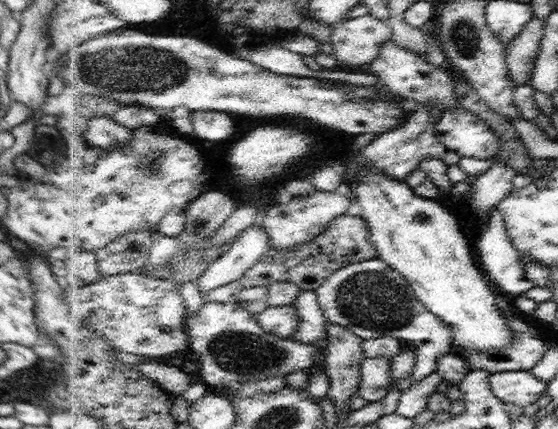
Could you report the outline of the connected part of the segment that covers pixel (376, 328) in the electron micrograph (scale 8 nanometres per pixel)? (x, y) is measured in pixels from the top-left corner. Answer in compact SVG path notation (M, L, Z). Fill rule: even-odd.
M384 259L350 264L330 276L317 292L329 323L344 325L368 340L396 337L412 349L416 353L412 383L436 373L440 358L457 351L452 327L432 312L416 295L410 280Z

